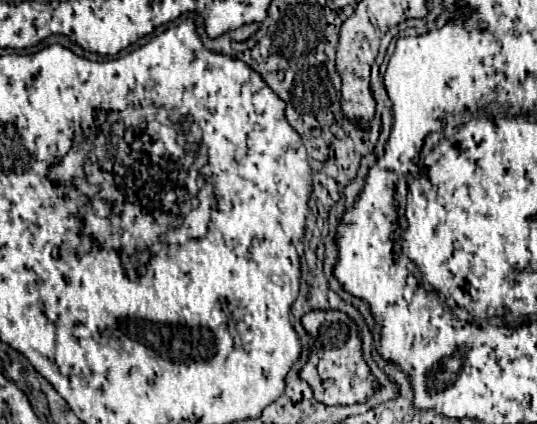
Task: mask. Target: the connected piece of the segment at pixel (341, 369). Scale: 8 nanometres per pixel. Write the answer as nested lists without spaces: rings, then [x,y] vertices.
[[[312,310],[304,314],[302,324],[312,334],[314,348],[300,376],[304,376],[308,384],[312,384],[316,400],[328,406],[366,402],[378,390],[378,382],[362,356],[362,338],[356,322],[348,314],[338,310]]]

